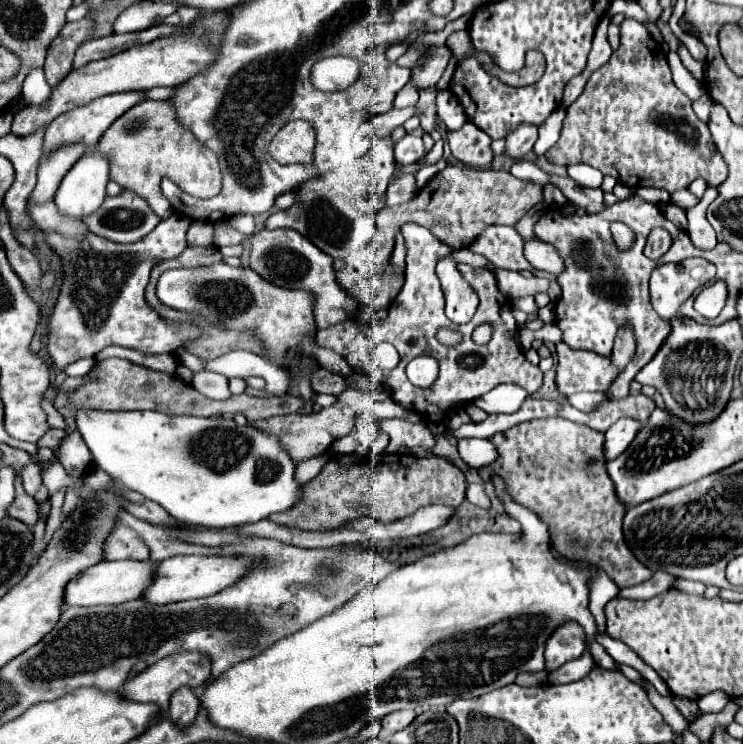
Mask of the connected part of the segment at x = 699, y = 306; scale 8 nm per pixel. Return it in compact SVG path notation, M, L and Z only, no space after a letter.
M715 281L713 285L707 285L695 301L695 311L699 311L705 317L717 317L725 305L725 297L727 297L727 289L723 281Z

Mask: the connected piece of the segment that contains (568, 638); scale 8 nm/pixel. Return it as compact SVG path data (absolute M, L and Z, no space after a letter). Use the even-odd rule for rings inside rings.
M565 621L551 633L551 637L545 643L547 669L553 671L567 661L579 659L583 653L585 653L583 629L573 621Z

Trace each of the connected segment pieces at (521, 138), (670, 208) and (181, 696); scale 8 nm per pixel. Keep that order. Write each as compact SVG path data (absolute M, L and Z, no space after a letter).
M521 125L505 139L505 157L523 159L537 141L537 127L535 125Z
M665 205L663 209L663 215L673 221L677 227L687 227L687 217L685 217L685 211L681 207L675 207L675 205Z
M181 687L181 691L175 691L171 697L171 707L169 707L169 719L179 727L191 727L195 717L199 713L199 701L195 693L187 687Z

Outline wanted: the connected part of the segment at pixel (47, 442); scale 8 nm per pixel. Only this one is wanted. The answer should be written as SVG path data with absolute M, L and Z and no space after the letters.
M51 429L47 435L43 435L43 439L39 439L37 441L37 447L49 447L49 449L57 449L59 447L59 443L65 439L65 431L61 431L61 429Z

